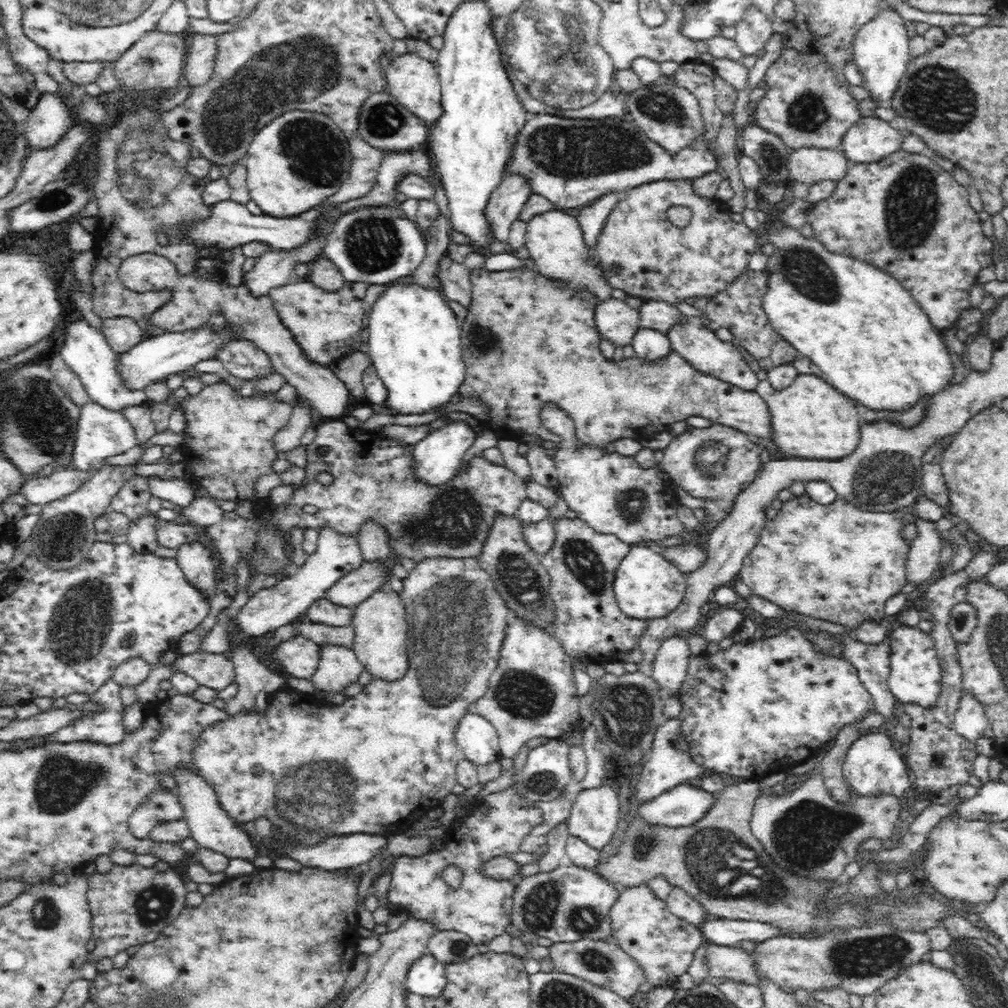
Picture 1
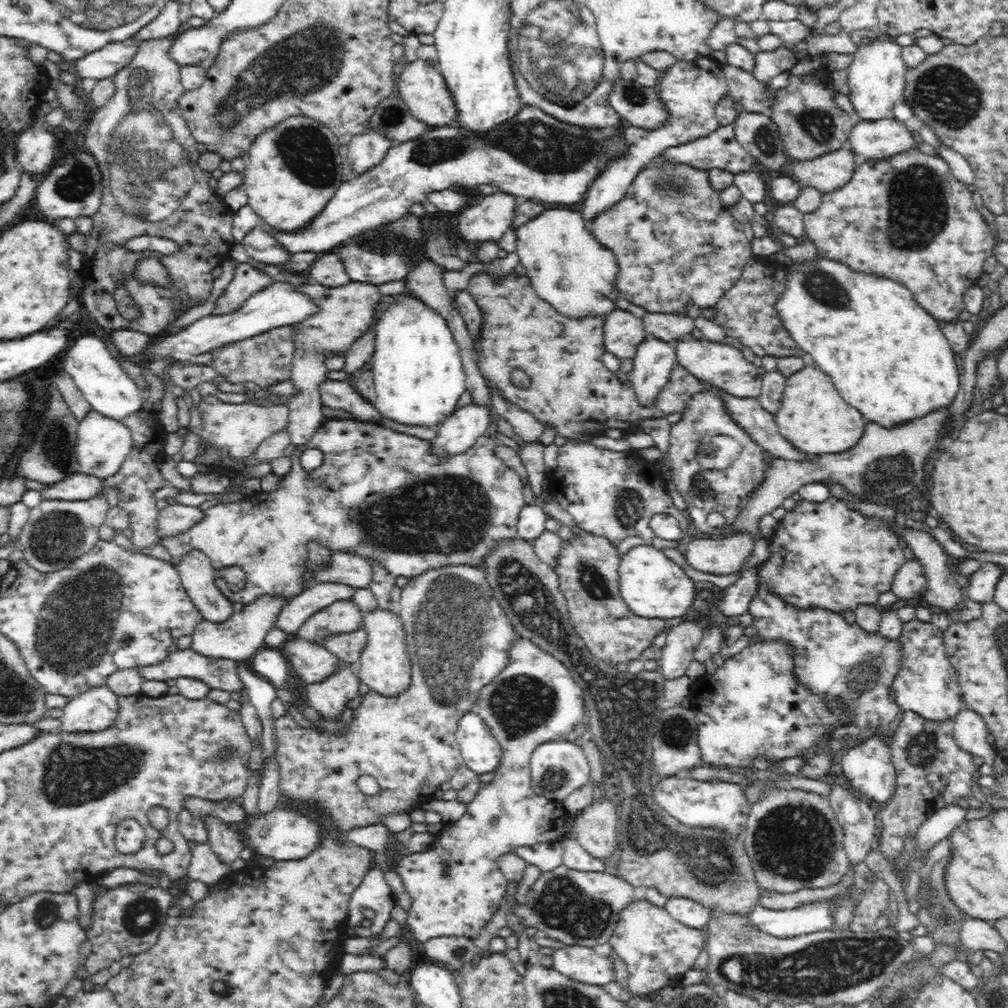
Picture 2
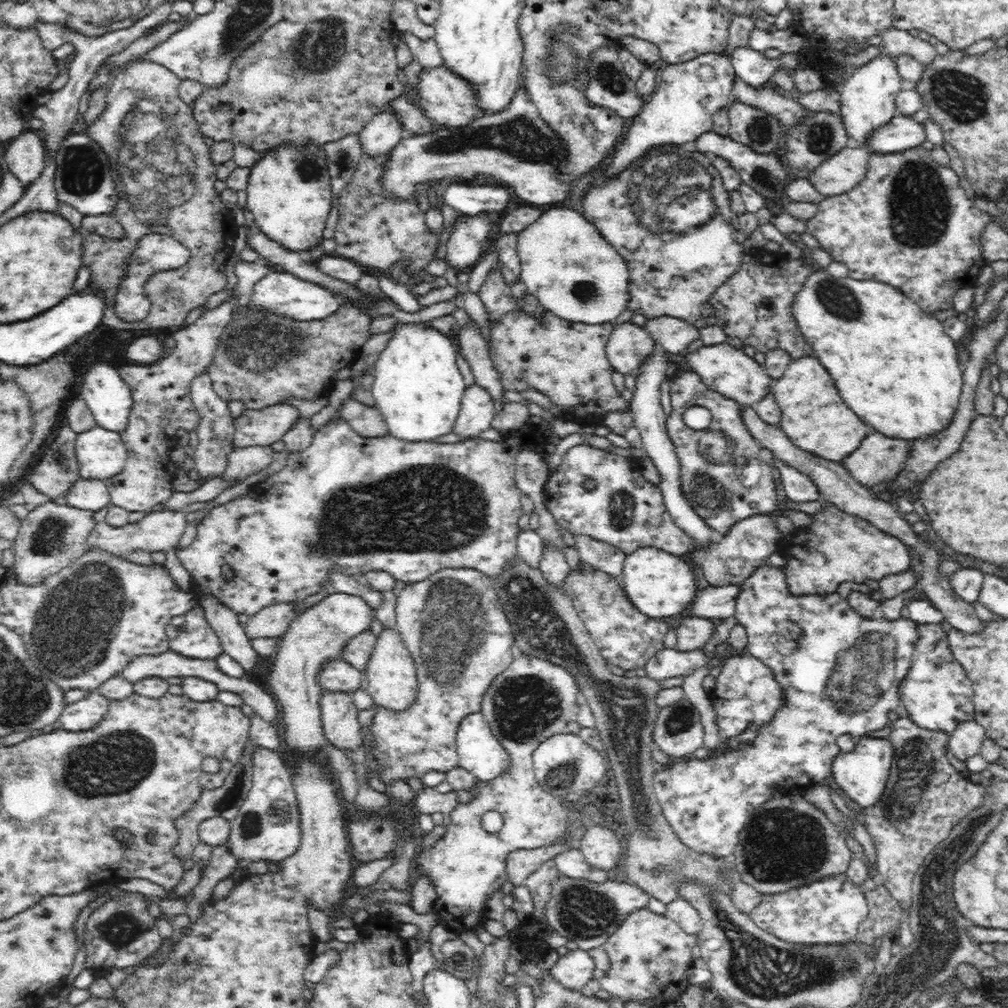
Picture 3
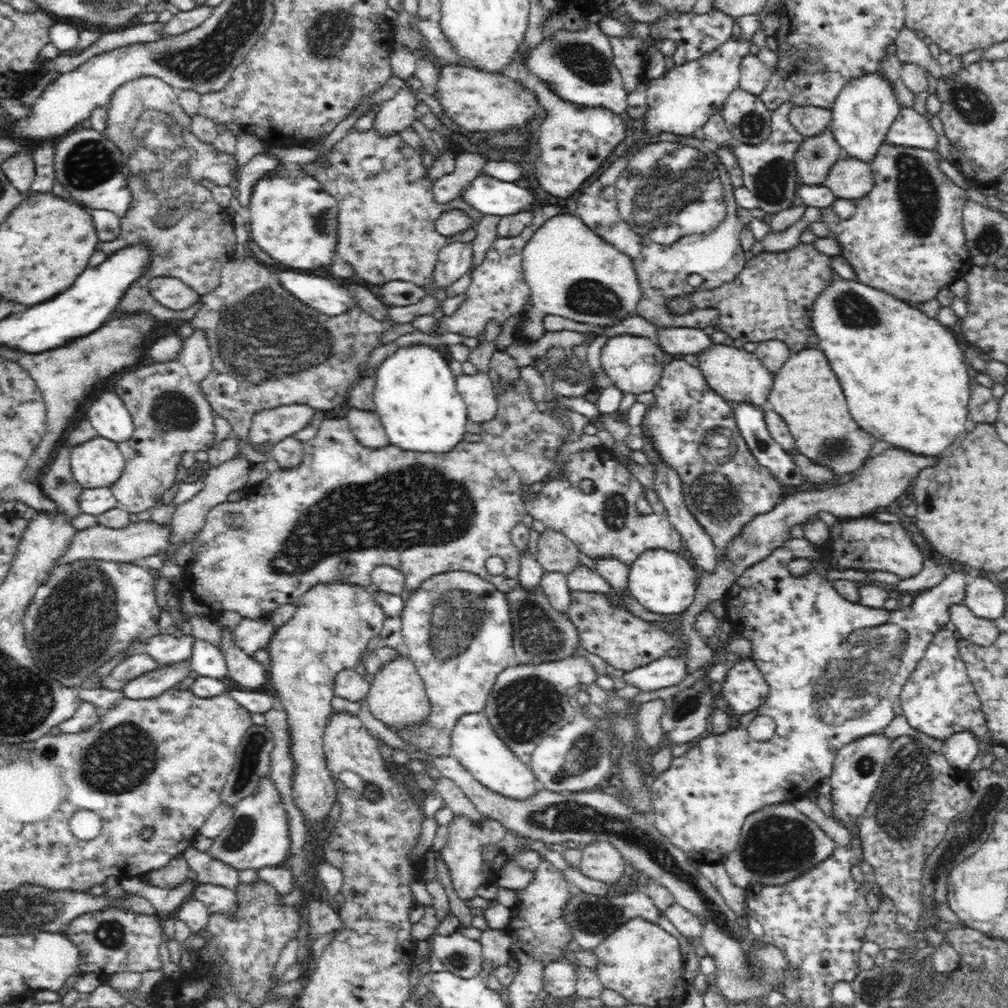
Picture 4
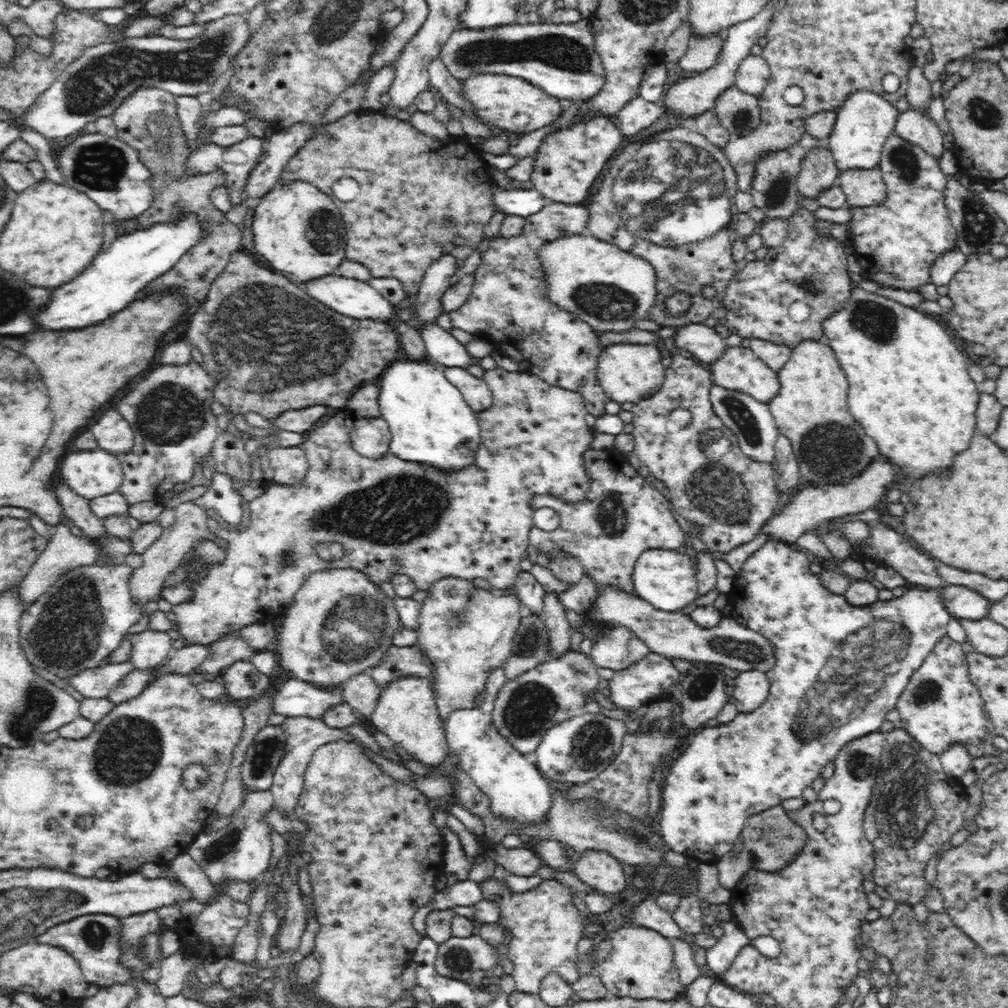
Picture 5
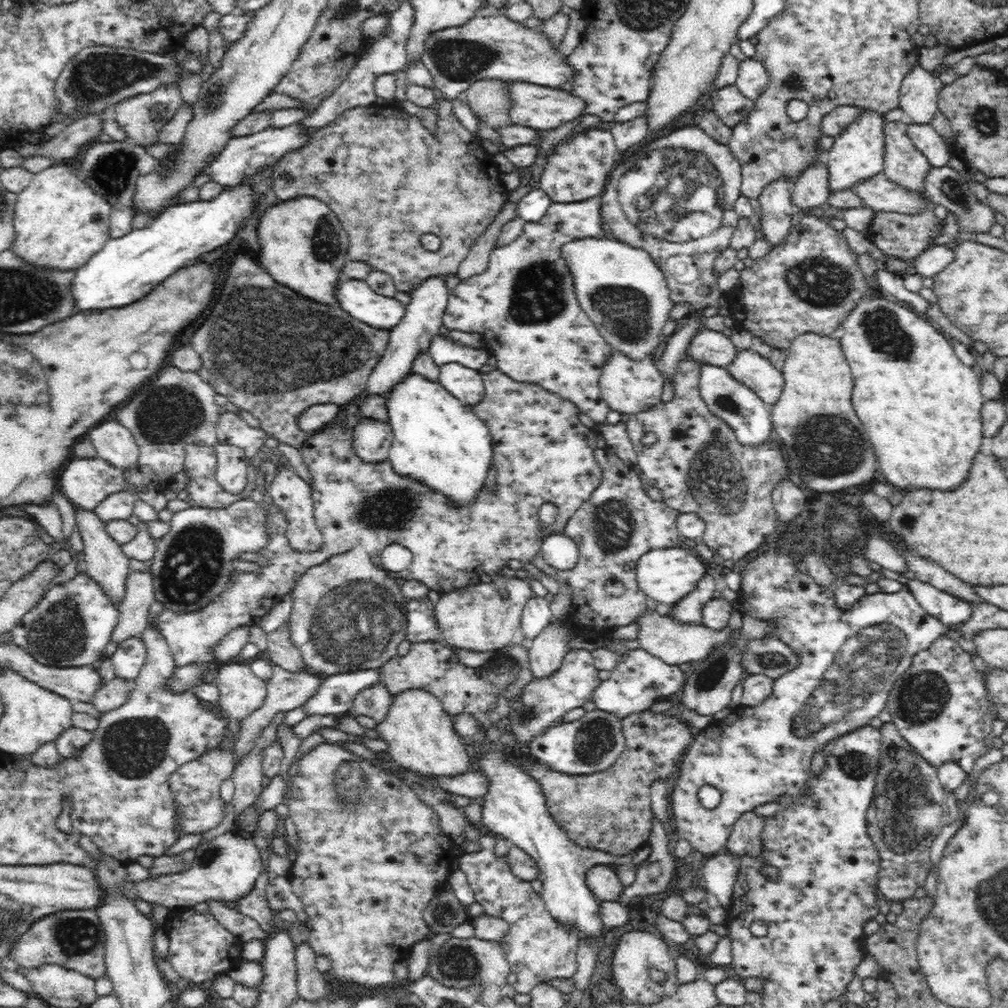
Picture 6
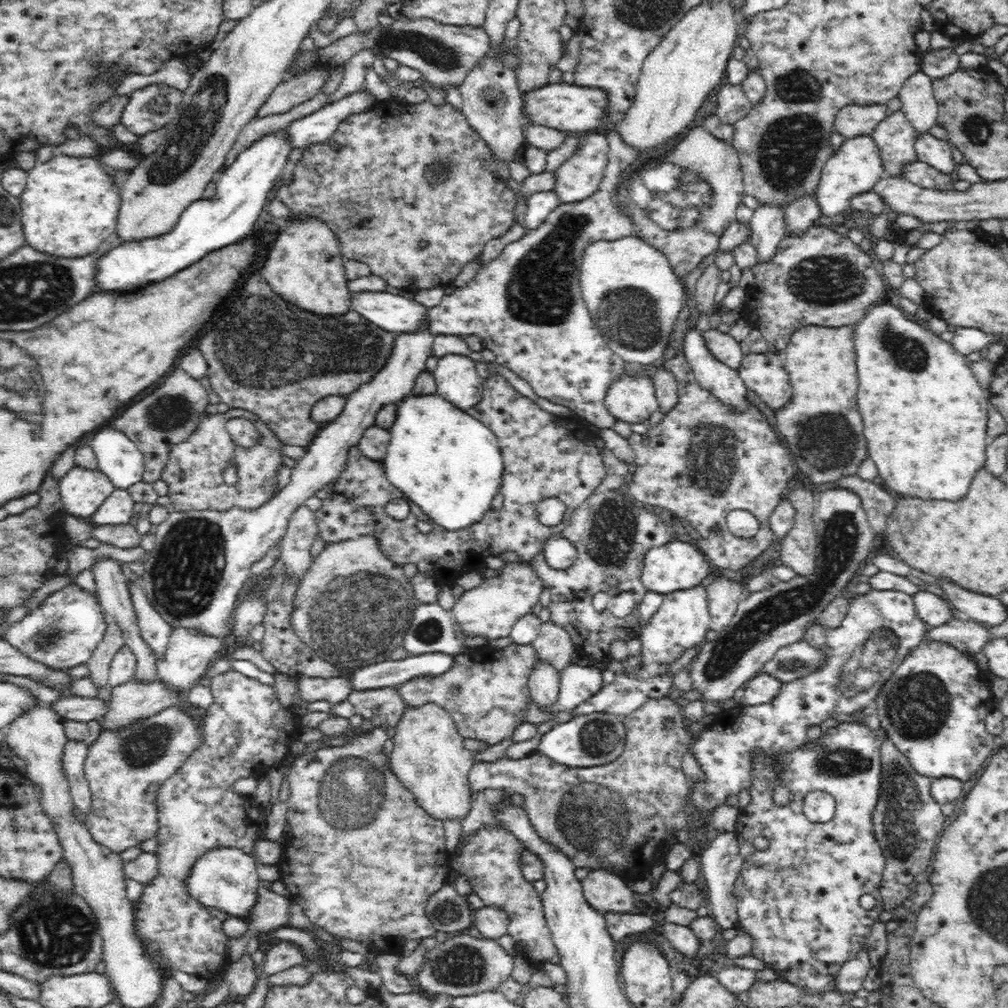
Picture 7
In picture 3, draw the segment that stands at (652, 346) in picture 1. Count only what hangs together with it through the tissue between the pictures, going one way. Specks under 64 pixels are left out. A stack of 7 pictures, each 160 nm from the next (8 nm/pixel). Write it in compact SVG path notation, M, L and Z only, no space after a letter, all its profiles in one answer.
M658 347L656 351L645 360L641 368L641 373L636 379L636 390L634 390L634 398L632 398L630 406L634 419L634 427L640 431L643 455L651 458L659 474L659 482L657 485L660 487L662 499L664 499L664 505L666 505L666 511L670 513L670 517L672 517L674 523L678 525L687 536L692 537L696 550L701 551L702 549L707 549L708 545L712 543L712 539L710 538L712 529L710 529L707 526L707 522L695 512L692 505L683 495L679 458L674 450L670 437L668 437L668 433L666 433L667 415L660 405L660 392L658 392L658 390L660 390L660 384L662 384L666 378L666 368L668 368L668 360L666 360L663 351L664 350Z

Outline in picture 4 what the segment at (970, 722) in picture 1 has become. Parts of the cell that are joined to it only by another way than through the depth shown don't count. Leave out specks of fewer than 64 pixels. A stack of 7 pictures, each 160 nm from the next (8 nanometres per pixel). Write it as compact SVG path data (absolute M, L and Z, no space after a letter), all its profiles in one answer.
M958 732L945 741L943 755L952 768L966 772L979 754L979 742L970 732Z

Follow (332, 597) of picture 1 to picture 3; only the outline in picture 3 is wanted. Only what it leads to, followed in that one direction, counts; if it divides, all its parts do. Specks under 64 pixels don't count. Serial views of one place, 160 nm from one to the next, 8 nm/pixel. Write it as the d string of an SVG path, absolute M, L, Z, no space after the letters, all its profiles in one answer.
M274 603L253 614L244 626L250 642L259 638L273 639L282 636L297 616L294 606L296 603Z

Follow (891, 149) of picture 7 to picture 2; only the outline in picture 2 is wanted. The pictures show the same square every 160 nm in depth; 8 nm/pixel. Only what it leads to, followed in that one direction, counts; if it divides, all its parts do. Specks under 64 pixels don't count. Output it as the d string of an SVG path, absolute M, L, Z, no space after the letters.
M916 146L906 152L887 156L883 159L860 161L854 169L851 179L842 188L823 194L819 207L814 212L805 214L803 219L805 226L804 235L814 243L819 256L824 256L827 260L841 262L841 264L845 264L848 268L853 269L854 272L889 278L889 280L904 285L906 289L910 290L914 300L917 301L921 308L924 308L938 322L954 322L958 314L965 310L962 296L964 296L969 287L977 284L979 277L984 273L984 262L986 262L988 257L993 256L993 249L997 244L994 228L988 225L989 223L978 211L974 198L972 198L972 193L968 191L967 185L955 178L948 163L944 159L941 159L937 153L934 155L923 153Z

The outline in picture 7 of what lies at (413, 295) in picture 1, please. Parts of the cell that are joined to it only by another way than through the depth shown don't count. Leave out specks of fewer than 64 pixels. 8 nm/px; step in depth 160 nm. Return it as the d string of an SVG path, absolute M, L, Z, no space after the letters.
M436 393L410 396L398 405L394 424L389 428L391 439L382 460L386 478L404 493L408 502L418 505L427 517L449 532L478 524L483 514L492 508L494 497L501 492L504 458L497 436L482 421L454 407Z

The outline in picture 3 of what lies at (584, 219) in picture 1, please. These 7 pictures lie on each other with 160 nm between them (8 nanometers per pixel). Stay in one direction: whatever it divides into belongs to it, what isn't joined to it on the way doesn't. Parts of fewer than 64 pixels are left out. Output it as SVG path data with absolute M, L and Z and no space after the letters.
M710 52L681 63L668 63L662 70L660 83L654 92L646 98L641 112L635 117L624 142L616 148L612 166L607 169L607 176L616 176L626 166L631 169L636 158L648 152L652 146L666 144L686 144L710 132L715 112L728 106L733 92L735 74L732 54Z

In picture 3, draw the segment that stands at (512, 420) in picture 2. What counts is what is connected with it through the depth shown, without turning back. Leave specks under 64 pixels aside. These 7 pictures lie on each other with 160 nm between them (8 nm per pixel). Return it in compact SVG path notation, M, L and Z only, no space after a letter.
M472 323L466 328L458 329L455 335L459 350L462 351L464 360L468 362L475 376L475 384L490 393L492 399L504 402L502 393L505 388L502 385L501 375L494 368L493 360L490 360L488 346L477 326Z

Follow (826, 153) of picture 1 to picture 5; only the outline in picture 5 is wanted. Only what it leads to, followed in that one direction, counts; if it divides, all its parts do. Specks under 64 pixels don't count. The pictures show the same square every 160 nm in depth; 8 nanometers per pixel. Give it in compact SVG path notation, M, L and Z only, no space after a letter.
M879 167L873 169L846 169L837 180L851 207L872 208L883 204L886 183Z

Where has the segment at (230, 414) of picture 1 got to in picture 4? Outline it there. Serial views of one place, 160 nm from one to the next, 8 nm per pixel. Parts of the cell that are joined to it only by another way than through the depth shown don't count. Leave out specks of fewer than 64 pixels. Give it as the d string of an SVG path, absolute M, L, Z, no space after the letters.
M291 404L254 413L246 440L252 442L254 447L258 447L258 444L275 445L306 428L318 412L306 404Z

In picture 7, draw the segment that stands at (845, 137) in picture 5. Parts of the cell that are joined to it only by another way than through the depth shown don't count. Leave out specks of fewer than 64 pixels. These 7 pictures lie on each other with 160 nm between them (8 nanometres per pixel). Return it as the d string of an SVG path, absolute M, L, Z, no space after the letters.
M858 135L846 140L826 161L815 189L814 199L820 207L820 216L831 217L850 209L851 200L855 196L872 190L885 175L887 174L880 159L878 145L871 135Z

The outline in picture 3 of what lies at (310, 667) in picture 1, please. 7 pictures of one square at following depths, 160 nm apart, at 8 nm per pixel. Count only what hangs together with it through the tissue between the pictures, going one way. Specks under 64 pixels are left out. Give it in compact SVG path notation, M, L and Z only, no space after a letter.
M334 659L323 666L317 679L319 686L325 690L352 694L362 686L362 678L364 671L358 670L343 659Z

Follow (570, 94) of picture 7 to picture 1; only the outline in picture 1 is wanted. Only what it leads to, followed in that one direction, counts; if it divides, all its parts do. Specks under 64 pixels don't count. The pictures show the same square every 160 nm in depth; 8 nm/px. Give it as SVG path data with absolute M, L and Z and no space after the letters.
M410 53L398 56L386 68L386 82L386 91L414 113L424 124L434 123L439 119L443 108L441 105L441 84L435 63Z

